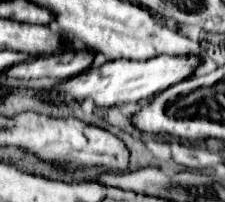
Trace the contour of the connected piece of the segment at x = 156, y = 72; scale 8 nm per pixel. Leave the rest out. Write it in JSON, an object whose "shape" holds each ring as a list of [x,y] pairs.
{"shape":[[[188,54],[188,56],[154,56],[150,60],[114,60],[106,62],[104,66],[98,66],[96,70],[86,70],[84,74],[66,80],[64,84],[58,86],[60,92],[64,92],[70,100],[86,100],[92,98],[96,106],[116,106],[116,104],[126,104],[126,102],[140,102],[146,98],[152,98],[166,88],[192,78],[196,70],[202,66],[200,56]]]}

